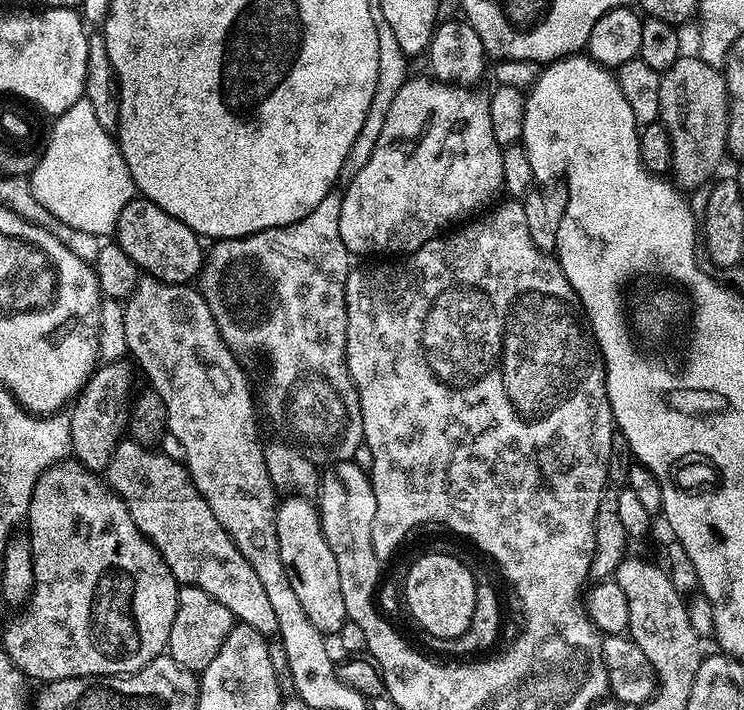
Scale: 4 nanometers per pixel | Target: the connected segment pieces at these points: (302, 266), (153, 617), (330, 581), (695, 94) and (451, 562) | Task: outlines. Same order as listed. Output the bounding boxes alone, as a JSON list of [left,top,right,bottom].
[[198,190,364,466],[2,458,180,682],[276,498,348,633],[658,54,728,190],[404,552,477,640]]

